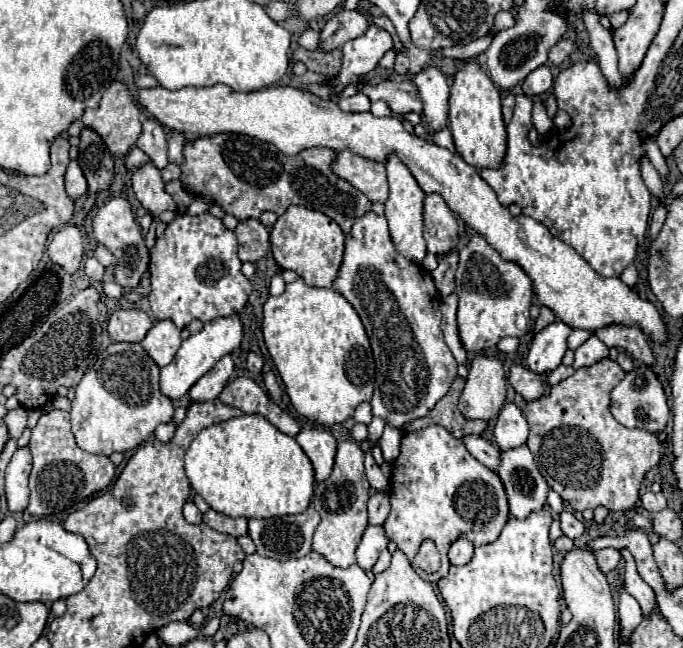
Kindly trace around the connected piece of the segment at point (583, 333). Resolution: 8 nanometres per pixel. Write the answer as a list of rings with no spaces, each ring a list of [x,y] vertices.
[[[574,330],[574,332],[570,334],[570,338],[568,338],[568,348],[570,348],[570,350],[576,350],[582,342],[588,340],[590,334],[592,334],[592,332],[588,332],[588,330]]]

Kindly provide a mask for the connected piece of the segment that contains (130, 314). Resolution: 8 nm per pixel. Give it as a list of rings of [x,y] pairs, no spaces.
[[[140,308],[118,310],[108,320],[108,334],[114,342],[140,342],[152,324],[150,316]]]

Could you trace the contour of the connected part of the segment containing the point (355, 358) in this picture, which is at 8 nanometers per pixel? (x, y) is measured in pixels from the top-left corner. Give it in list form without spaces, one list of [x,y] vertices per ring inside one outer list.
[[[302,278],[286,284],[282,296],[270,296],[264,304],[264,342],[282,376],[290,404],[308,420],[332,426],[350,418],[360,402],[372,400],[374,390],[374,356],[364,324],[352,304],[336,290],[306,286]]]

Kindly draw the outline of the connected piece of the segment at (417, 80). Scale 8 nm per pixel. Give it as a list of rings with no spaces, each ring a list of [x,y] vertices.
[[[428,66],[414,76],[414,84],[424,104],[422,116],[426,124],[432,130],[446,128],[448,126],[448,96],[450,96],[450,86],[446,76],[438,68]]]

